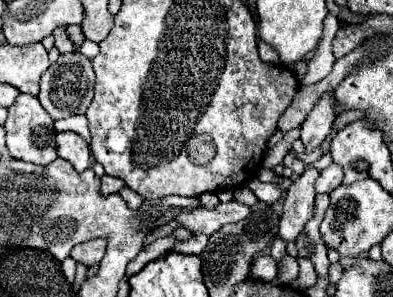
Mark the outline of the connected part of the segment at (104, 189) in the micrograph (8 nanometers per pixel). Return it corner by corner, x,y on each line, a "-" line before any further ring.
107,174
101,178
101,194
103,194
103,196
115,194
115,192
119,192
123,186
125,186
125,182
123,182
121,178
115,178
115,176
107,176

